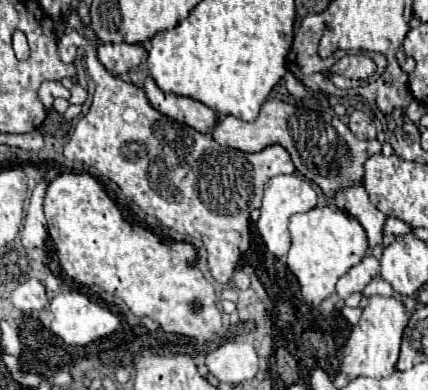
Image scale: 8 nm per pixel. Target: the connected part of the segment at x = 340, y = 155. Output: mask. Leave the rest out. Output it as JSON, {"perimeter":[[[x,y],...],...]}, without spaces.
{"perimeter":[[[276,98],[266,100],[262,104],[260,116],[254,122],[242,122],[234,116],[220,116],[210,134],[218,144],[242,152],[260,152],[272,144],[284,146],[290,152],[296,170],[310,182],[316,182],[328,198],[330,194],[334,194],[334,186],[338,186],[342,178],[358,178],[358,182],[362,182],[366,158],[370,154],[378,154],[382,148],[376,138],[358,140],[334,112],[314,112],[308,108],[296,108]]]}

